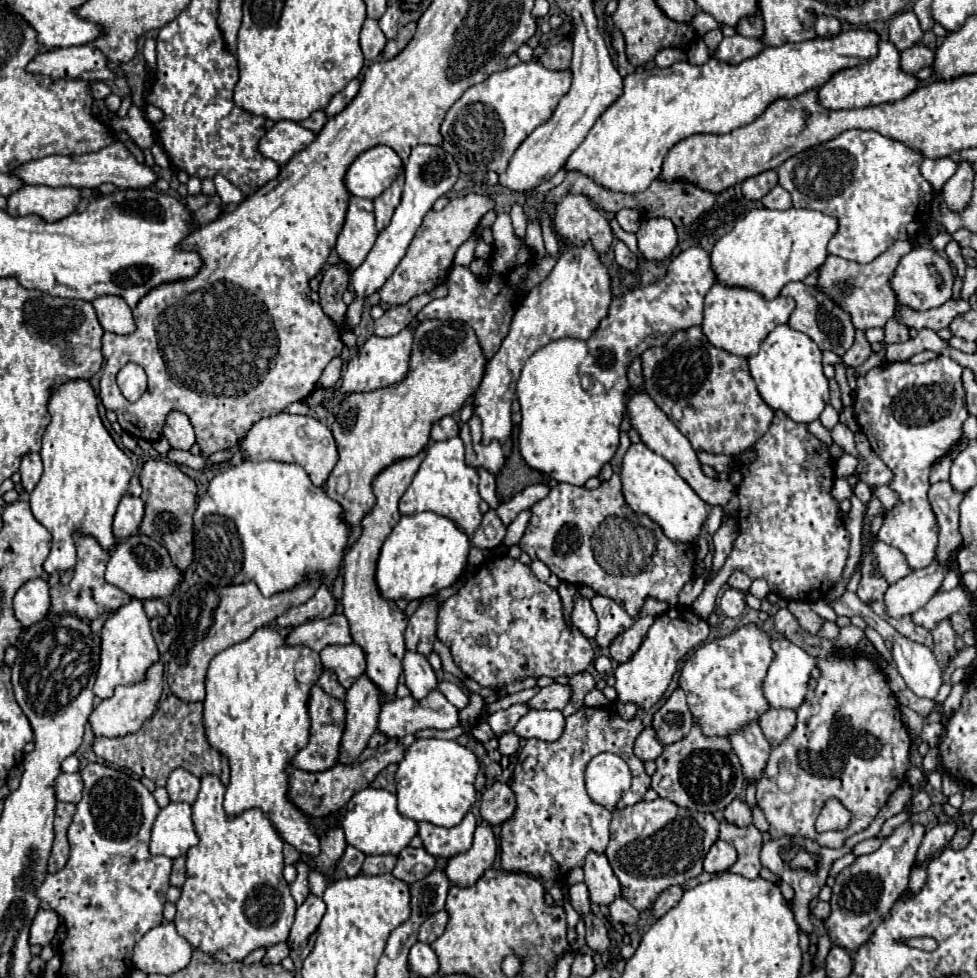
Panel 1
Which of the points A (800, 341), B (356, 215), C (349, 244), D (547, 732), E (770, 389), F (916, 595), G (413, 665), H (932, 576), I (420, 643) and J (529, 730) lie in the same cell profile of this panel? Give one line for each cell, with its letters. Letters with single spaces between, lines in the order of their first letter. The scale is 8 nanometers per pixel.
A E
B C
D J
F H
G
I

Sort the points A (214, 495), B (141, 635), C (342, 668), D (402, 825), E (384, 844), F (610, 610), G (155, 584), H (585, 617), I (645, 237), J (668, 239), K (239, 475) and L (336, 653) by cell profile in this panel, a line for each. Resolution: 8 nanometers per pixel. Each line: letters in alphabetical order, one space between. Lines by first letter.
A K
B
C L
D E
F
G
H
I J

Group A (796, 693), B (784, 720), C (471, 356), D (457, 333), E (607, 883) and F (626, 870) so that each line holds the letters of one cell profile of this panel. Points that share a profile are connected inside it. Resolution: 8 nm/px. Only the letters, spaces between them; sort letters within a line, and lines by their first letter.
A
B
C D
E
F

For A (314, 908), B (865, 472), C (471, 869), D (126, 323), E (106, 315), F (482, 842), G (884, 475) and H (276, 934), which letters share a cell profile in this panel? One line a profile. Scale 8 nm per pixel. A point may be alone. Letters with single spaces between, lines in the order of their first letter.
A
B G
C F
D E
H

